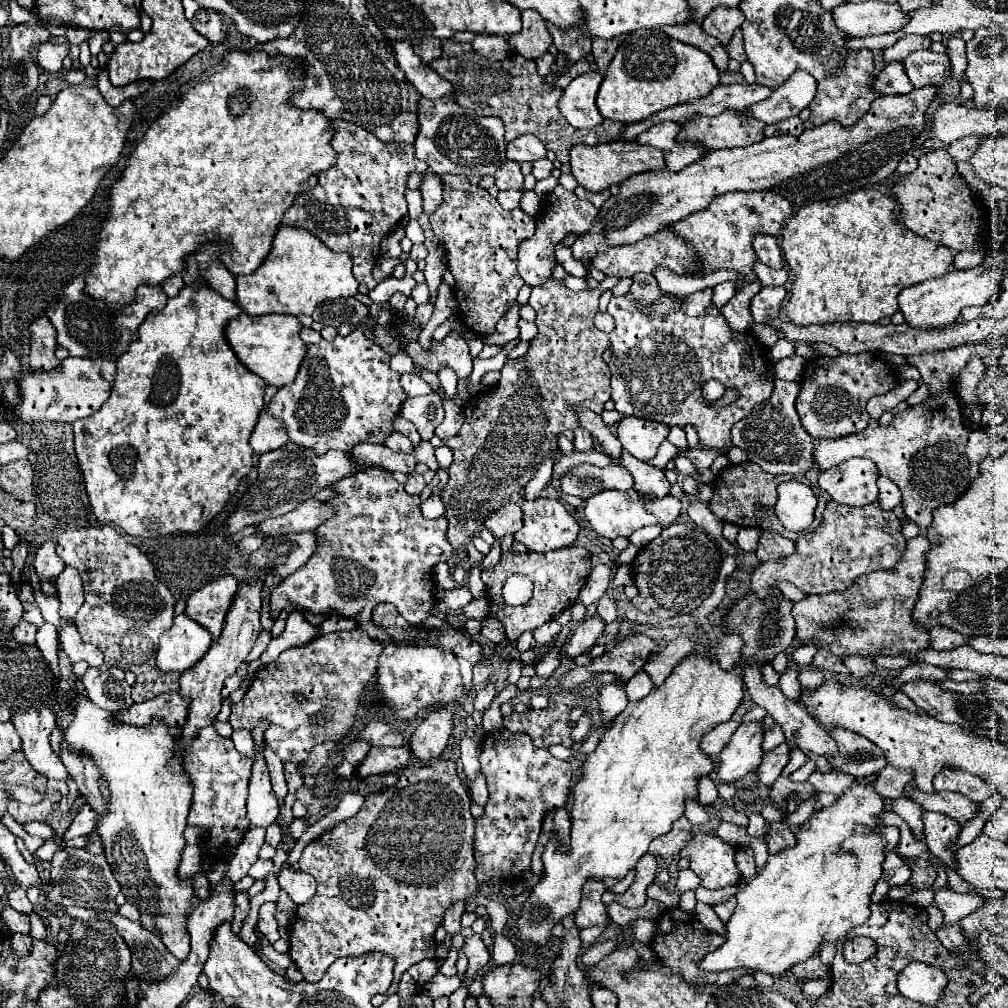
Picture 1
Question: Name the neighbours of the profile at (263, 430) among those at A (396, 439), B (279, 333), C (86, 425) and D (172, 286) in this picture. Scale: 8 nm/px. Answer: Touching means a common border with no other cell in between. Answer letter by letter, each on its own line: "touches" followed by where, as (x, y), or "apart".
A: apart
B: apart
C: touches (252, 432)
D: apart

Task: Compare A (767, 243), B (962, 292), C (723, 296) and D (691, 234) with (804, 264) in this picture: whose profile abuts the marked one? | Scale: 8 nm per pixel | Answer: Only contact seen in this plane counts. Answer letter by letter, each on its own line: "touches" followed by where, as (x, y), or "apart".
A: touches (781, 254)
B: touches (917, 283)
C: apart
D: touches (786, 220)

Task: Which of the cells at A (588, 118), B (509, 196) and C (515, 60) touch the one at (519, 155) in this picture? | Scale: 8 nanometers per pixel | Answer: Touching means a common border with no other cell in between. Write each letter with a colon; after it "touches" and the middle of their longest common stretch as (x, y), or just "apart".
A: apart
B: apart
C: touches (532, 135)

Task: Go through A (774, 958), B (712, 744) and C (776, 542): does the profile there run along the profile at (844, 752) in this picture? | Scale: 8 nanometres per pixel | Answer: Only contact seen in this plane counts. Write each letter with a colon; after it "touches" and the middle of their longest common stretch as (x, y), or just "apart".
A: touches (867, 776)
B: apart
C: apart

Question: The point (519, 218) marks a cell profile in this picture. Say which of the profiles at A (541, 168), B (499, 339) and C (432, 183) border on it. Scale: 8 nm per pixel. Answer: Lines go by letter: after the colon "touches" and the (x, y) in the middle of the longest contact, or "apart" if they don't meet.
A: apart
B: touches (499, 319)
C: touches (442, 194)

